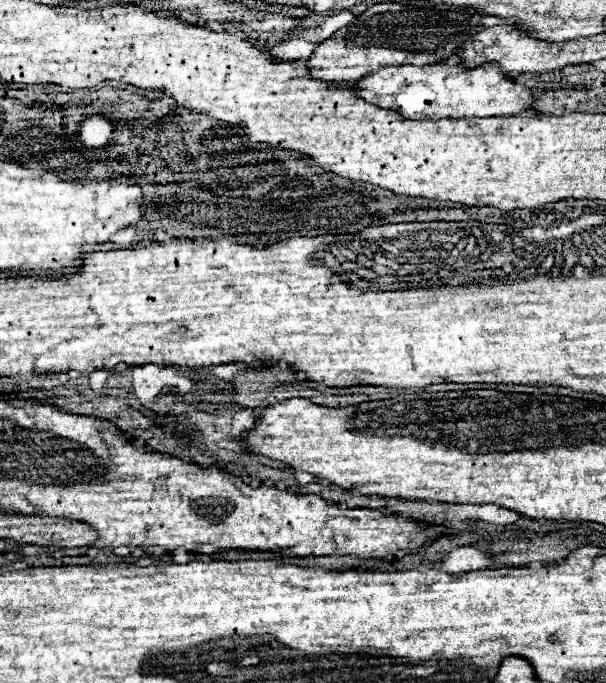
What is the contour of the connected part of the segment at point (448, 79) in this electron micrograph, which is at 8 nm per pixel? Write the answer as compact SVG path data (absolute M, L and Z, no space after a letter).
M482 64L466 70L458 66L390 66L380 72L370 72L352 84L354 94L378 108L390 108L410 120L440 120L440 118L484 118L484 116L514 116L530 110L534 98L522 84L508 80L498 64Z

